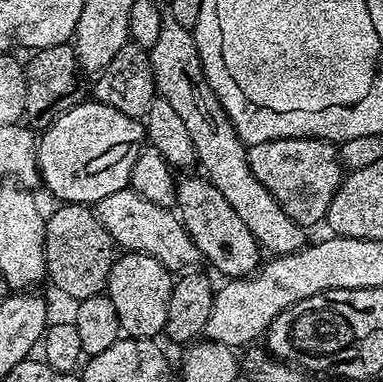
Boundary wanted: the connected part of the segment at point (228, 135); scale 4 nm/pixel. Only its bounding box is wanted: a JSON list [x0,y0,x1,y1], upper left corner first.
[149,16,308,255]

